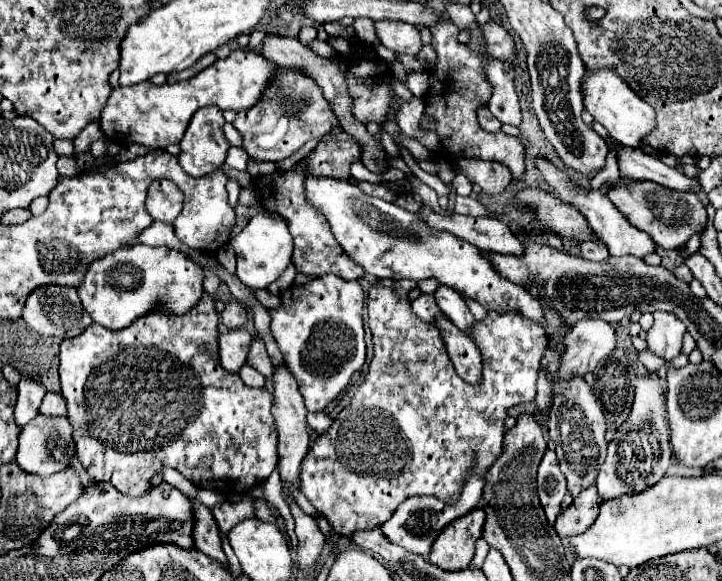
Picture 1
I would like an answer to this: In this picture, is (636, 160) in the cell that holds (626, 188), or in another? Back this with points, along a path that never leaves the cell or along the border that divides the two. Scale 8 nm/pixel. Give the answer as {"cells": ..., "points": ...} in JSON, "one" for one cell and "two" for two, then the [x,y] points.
{"cells":"two","points":[[621,176],[637,181],[652,181],[678,192],[692,193],[705,206]]}

